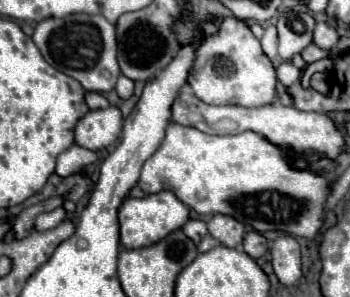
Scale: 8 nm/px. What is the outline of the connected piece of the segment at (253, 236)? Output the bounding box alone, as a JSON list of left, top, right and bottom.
[242,230,268,260]

